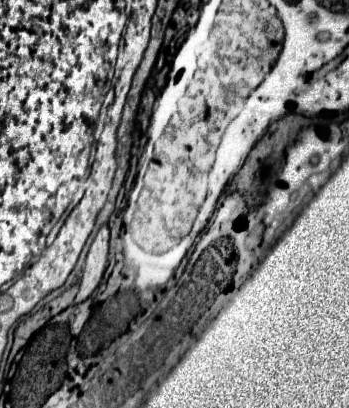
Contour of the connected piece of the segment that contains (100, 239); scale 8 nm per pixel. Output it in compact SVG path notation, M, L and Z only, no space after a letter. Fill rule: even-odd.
M104 225L92 247L90 247L90 253L86 257L86 265L84 265L84 275L80 279L80 287L78 287L78 295L74 299L74 305L86 301L94 289L100 285L102 281L102 275L104 275L104 269L106 269L106 263L108 263L108 227ZM86 297L86 299L84 299Z

